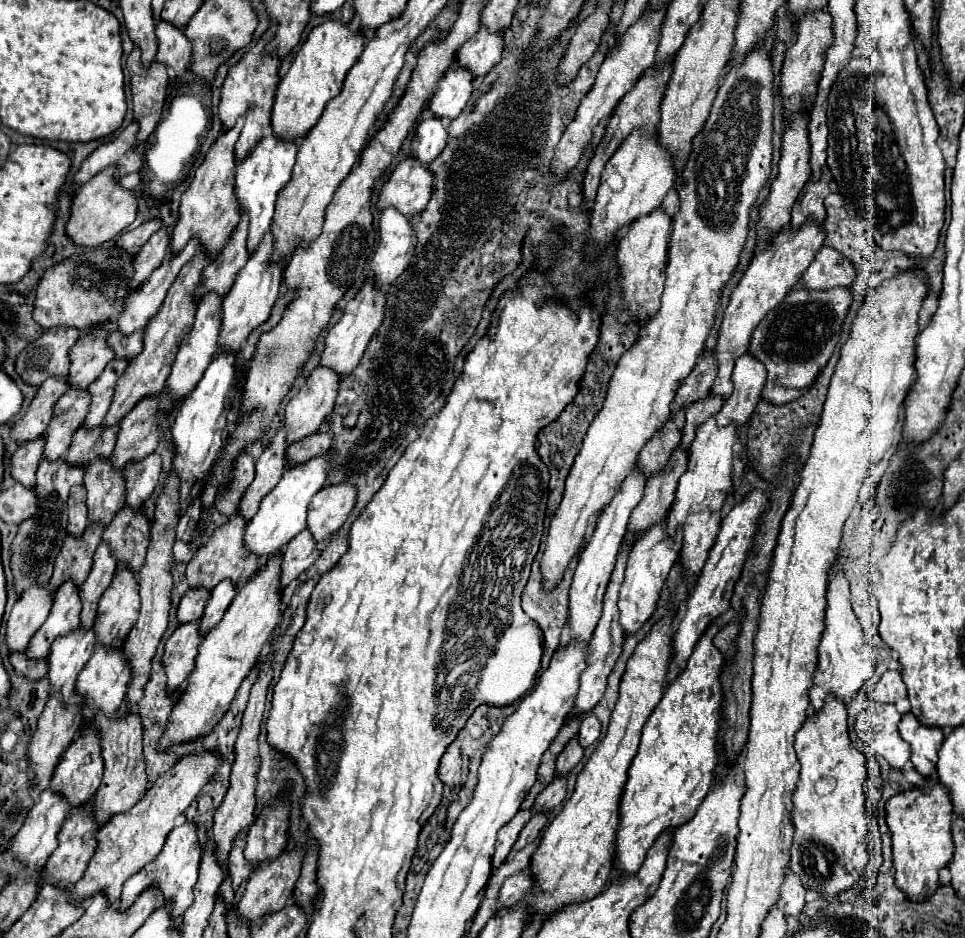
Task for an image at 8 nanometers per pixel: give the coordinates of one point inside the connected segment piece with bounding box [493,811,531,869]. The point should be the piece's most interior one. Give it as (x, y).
(508, 835)

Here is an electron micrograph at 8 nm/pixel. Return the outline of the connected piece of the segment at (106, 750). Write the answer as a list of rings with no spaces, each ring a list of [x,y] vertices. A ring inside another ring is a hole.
[[[137,713],[123,715],[121,719],[107,719],[103,715],[95,717],[99,723],[99,745],[101,757],[105,763],[101,785],[93,797],[91,811],[97,825],[105,825],[113,815],[127,813],[145,793],[147,775],[145,775],[145,759],[143,759],[143,727],[141,717]]]

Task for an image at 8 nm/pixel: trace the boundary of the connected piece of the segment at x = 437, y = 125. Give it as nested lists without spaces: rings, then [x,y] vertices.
[[[427,117],[425,121],[419,123],[411,139],[411,155],[419,163],[429,165],[443,151],[445,143],[447,143],[445,123],[439,121],[437,117]]]

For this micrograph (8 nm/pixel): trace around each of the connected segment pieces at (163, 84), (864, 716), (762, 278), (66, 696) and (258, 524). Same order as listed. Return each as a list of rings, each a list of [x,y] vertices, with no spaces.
[[[133,49],[127,57],[127,69],[131,73],[129,89],[131,89],[131,101],[133,101],[133,121],[139,123],[139,133],[135,145],[143,145],[149,135],[155,131],[163,103],[167,97],[167,69],[153,61],[149,69],[143,69],[139,49]]]
[[[877,705],[857,715],[855,731],[859,739],[875,749],[893,769],[901,769],[909,761],[909,745],[901,739],[897,725],[901,715],[895,705]]]
[[[805,223],[799,229],[793,231],[781,231],[775,237],[771,237],[771,245],[759,253],[755,253],[751,265],[747,267],[745,275],[733,289],[729,297],[729,305],[723,313],[723,321],[717,333],[717,345],[715,345],[715,357],[717,357],[717,377],[711,387],[711,395],[719,395],[723,399],[729,399],[731,395],[731,369],[737,357],[745,355],[749,339],[755,331],[755,327],[761,323],[761,319],[775,307],[783,297],[791,291],[791,287],[799,281],[801,273],[807,269],[807,265],[813,261],[815,253],[823,247],[823,227],[817,223]]]
[[[89,629],[87,633],[75,631],[67,637],[59,637],[49,653],[49,669],[47,679],[51,685],[51,693],[61,693],[63,703],[71,701],[73,687],[77,675],[89,661],[95,649],[95,633]]]
[[[329,453],[323,457],[315,457],[317,461],[307,461],[305,465],[291,467],[283,473],[281,481],[277,487],[261,501],[259,513],[247,523],[245,535],[243,535],[243,545],[249,553],[257,557],[271,557],[287,545],[297,533],[305,529],[305,519],[307,519],[307,505],[313,499],[313,495],[323,489],[325,477],[327,477],[327,465],[329,465]]]

